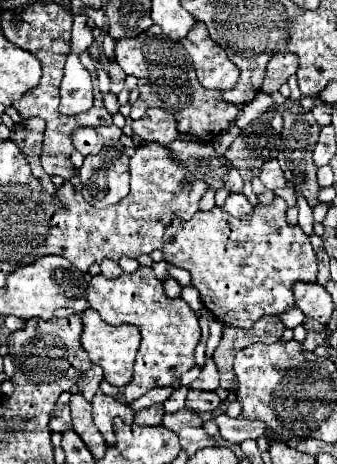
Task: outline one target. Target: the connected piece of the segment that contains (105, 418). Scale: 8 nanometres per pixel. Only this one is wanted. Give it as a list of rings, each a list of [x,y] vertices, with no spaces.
[[[101,390],[95,394],[91,404],[93,404],[93,422],[95,422],[97,430],[103,434],[107,444],[113,444],[113,440],[115,440],[115,434],[113,434],[115,416],[123,418],[123,422],[133,422],[135,412],[131,410],[131,406],[117,402],[115,398],[103,394]]]

